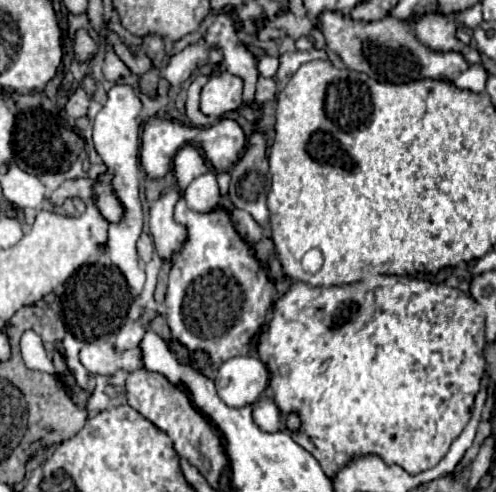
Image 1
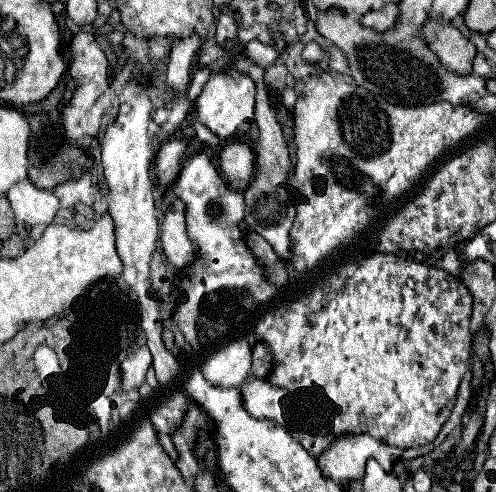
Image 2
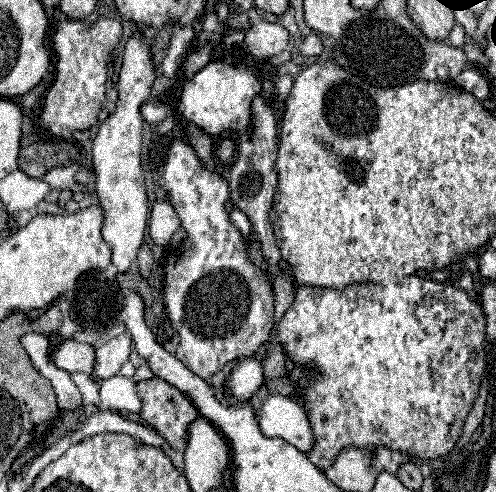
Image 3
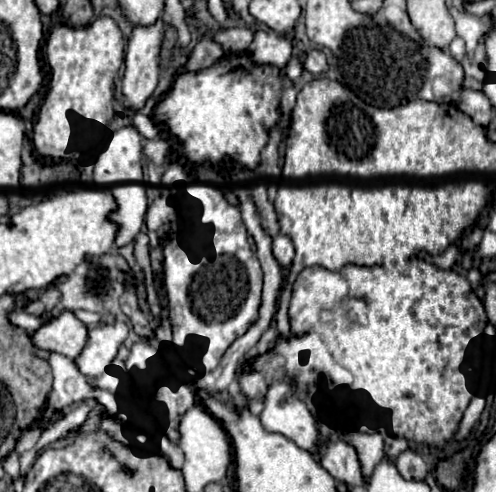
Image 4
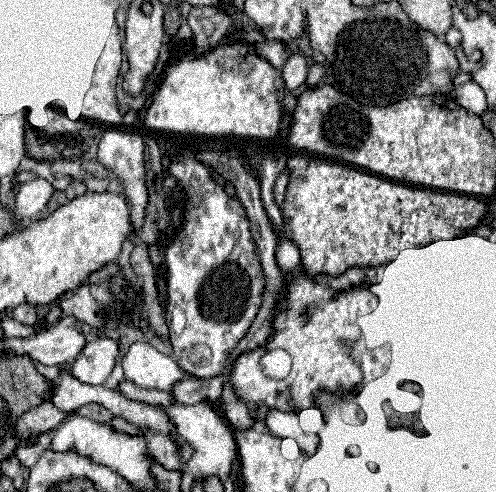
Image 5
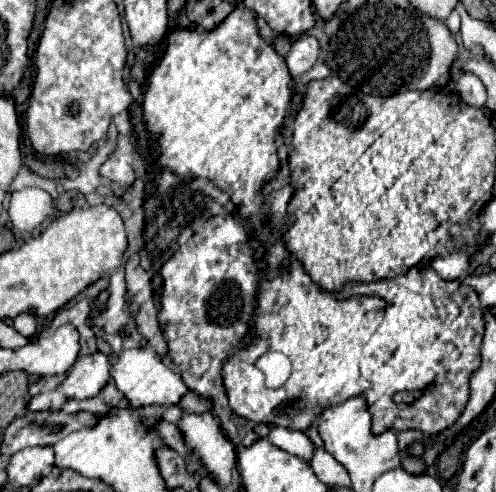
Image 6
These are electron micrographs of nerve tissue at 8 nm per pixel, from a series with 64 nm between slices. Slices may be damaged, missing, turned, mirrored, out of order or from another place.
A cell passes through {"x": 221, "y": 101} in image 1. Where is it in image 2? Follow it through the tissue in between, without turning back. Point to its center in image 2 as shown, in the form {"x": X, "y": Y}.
{"x": 227, "y": 105}

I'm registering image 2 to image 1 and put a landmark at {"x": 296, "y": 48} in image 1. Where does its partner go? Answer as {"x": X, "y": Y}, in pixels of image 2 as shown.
{"x": 302, "y": 56}

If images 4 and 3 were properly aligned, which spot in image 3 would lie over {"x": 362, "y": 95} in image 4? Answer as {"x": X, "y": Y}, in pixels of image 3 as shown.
{"x": 361, "y": 80}

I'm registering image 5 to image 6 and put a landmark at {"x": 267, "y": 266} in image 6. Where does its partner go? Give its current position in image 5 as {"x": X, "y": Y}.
{"x": 270, "y": 253}

